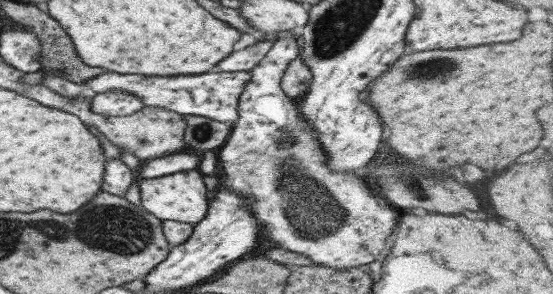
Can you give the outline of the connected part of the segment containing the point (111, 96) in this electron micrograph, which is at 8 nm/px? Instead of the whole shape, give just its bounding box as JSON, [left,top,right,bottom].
[90,91,143,115]

